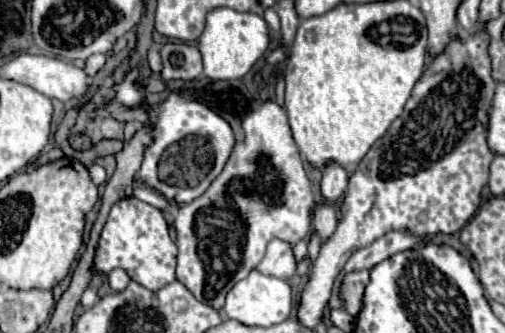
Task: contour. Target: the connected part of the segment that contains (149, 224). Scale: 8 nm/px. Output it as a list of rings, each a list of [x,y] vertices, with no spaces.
[[[126,197],[112,205],[94,253],[92,273],[108,275],[112,269],[124,269],[130,279],[150,291],[158,291],[176,279],[176,245],[170,237],[168,223],[162,217],[160,209],[136,197]]]

